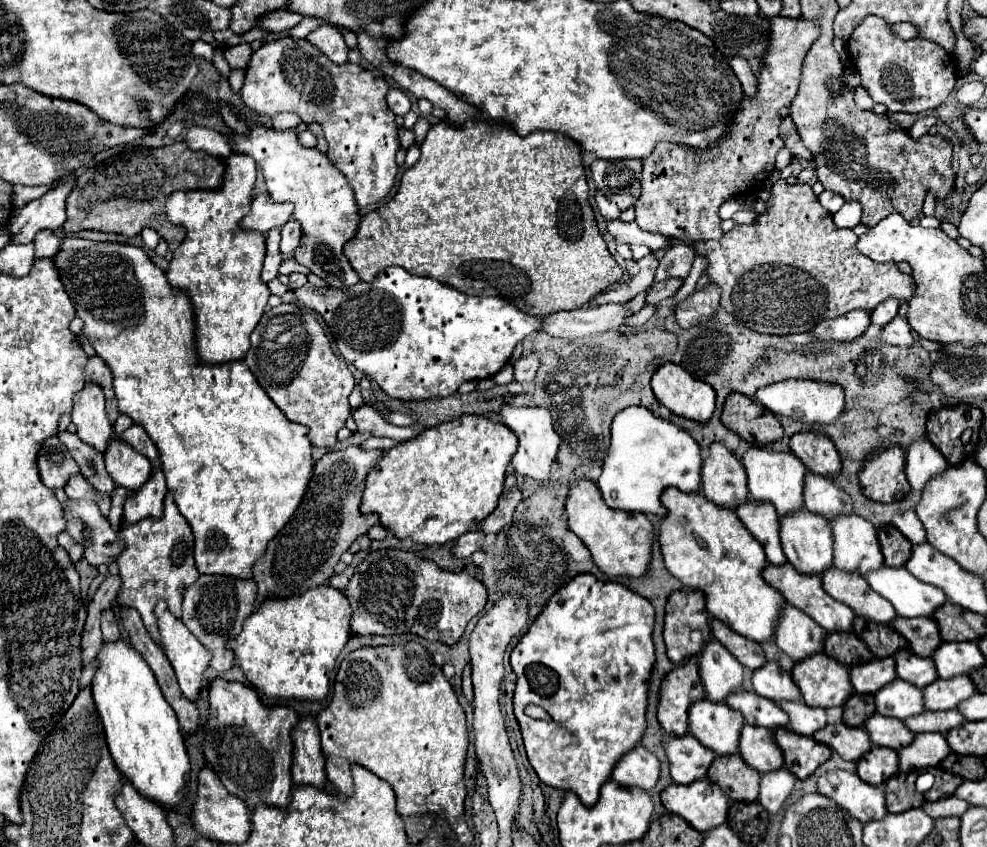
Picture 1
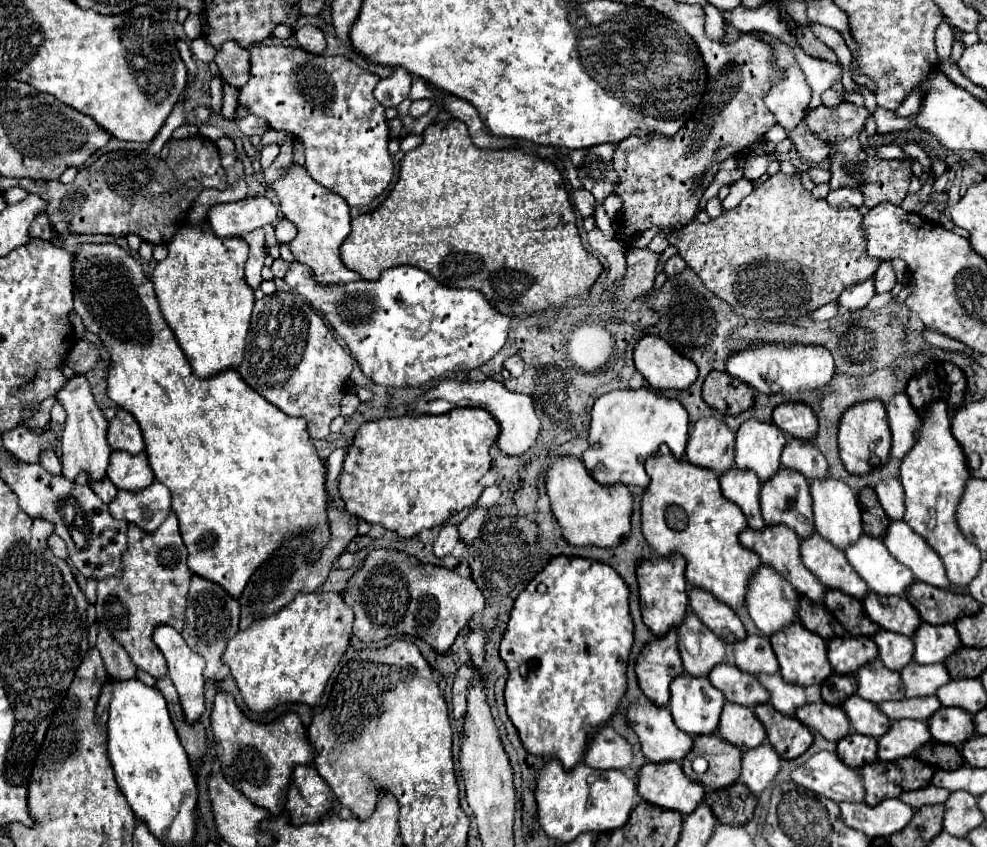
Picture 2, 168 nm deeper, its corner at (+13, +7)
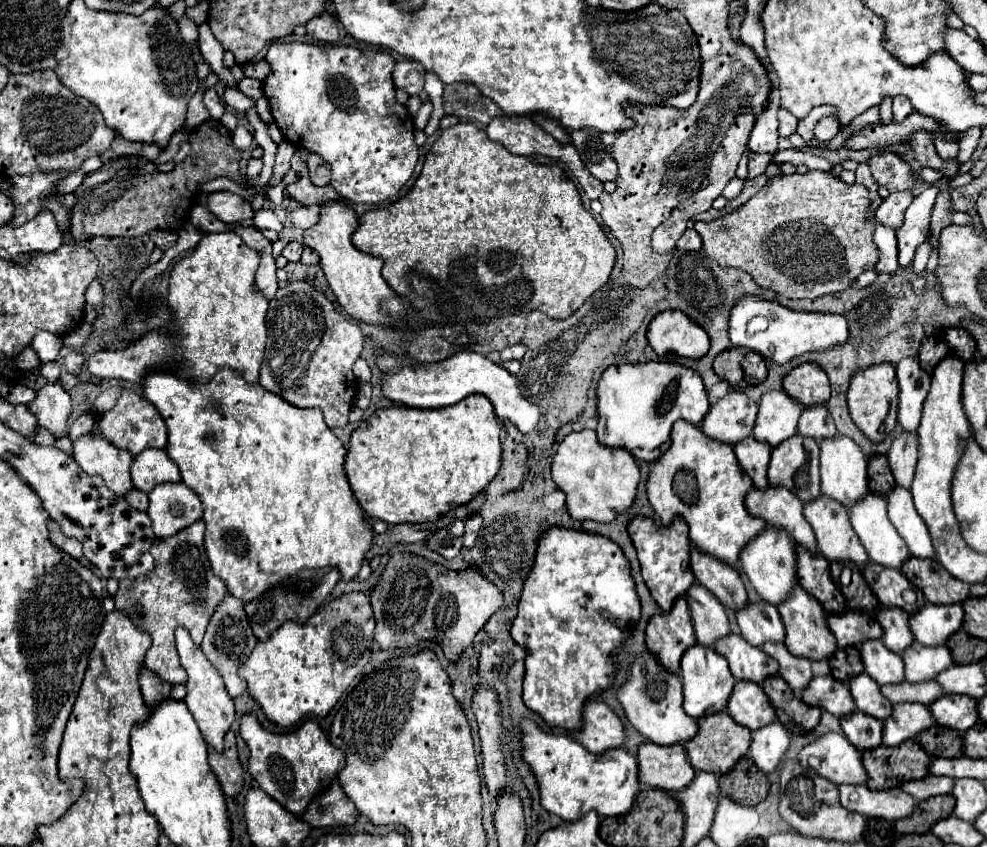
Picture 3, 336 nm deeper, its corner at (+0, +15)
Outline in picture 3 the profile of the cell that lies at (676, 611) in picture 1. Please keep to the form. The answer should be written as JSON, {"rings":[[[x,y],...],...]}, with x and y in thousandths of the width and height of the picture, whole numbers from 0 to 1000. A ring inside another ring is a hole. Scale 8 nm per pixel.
{"rings":[[[645,608],[637,615],[635,625],[637,625],[641,643],[645,648],[647,665],[649,665],[649,677],[651,677],[651,684],[653,684],[662,707],[666,710],[666,714],[672,721],[678,721],[682,717],[682,710],[688,702],[692,702],[704,686],[700,667],[698,667],[700,639],[698,639],[696,617],[692,615],[692,610],[684,610],[680,620],[672,622],[672,620],[666,620],[660,610]]]}

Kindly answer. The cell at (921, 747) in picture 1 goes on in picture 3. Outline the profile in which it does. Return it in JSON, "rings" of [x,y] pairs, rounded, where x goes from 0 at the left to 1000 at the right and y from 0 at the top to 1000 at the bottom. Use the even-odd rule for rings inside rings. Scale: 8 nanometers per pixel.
{"rings":[[[909,830],[905,842],[895,851],[895,880],[907,882],[941,861],[945,856],[945,844],[935,830]]]}

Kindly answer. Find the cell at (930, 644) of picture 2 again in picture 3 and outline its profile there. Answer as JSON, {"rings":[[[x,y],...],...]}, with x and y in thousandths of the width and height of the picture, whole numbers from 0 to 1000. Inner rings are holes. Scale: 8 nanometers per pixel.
{"rings":[[[937,712],[929,724],[921,724],[921,743],[933,762],[947,764],[974,743],[976,717],[974,714],[945,714]]]}

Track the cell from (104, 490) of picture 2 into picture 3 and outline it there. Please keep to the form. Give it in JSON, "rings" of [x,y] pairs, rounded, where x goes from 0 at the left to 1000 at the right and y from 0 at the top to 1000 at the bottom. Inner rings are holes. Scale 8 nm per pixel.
{"rings":[[[135,577],[133,582],[129,582],[127,591],[131,596],[135,596],[137,601],[141,601],[141,603],[149,603],[149,599],[151,599],[151,584],[145,582],[145,580],[141,580],[141,577]]]}

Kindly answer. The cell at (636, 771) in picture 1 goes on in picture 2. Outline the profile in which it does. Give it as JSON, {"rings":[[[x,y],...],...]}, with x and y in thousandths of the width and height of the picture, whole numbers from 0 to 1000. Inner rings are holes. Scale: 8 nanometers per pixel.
{"rings":[[[612,856],[600,870],[592,901],[600,908],[634,908],[640,903],[640,882],[618,856]]]}

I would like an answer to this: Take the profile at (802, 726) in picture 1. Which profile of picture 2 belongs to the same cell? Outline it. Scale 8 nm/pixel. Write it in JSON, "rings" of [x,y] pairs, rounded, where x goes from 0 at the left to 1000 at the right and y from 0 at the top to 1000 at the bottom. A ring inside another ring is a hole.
{"rings":[[[770,797],[768,804],[778,813],[780,832],[796,847],[804,847],[806,837],[811,837],[811,832],[819,830],[817,821],[815,821],[815,811],[800,809],[790,797]]]}

